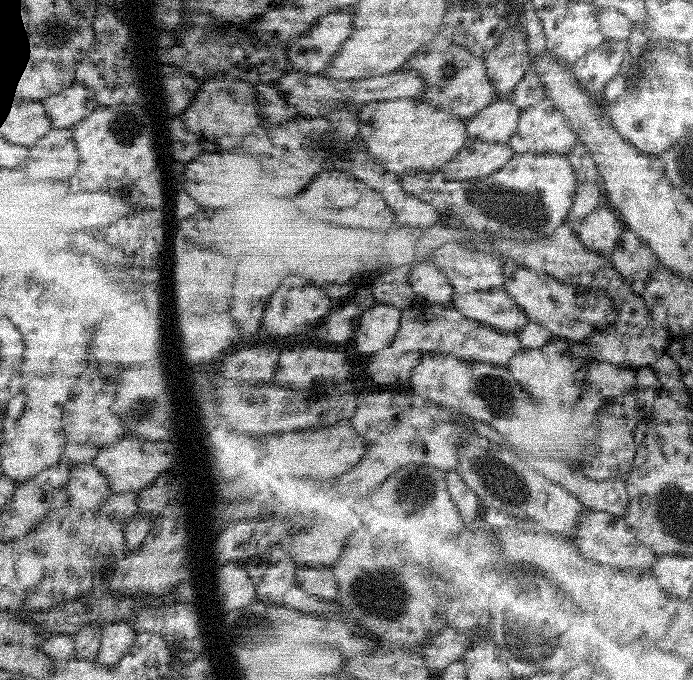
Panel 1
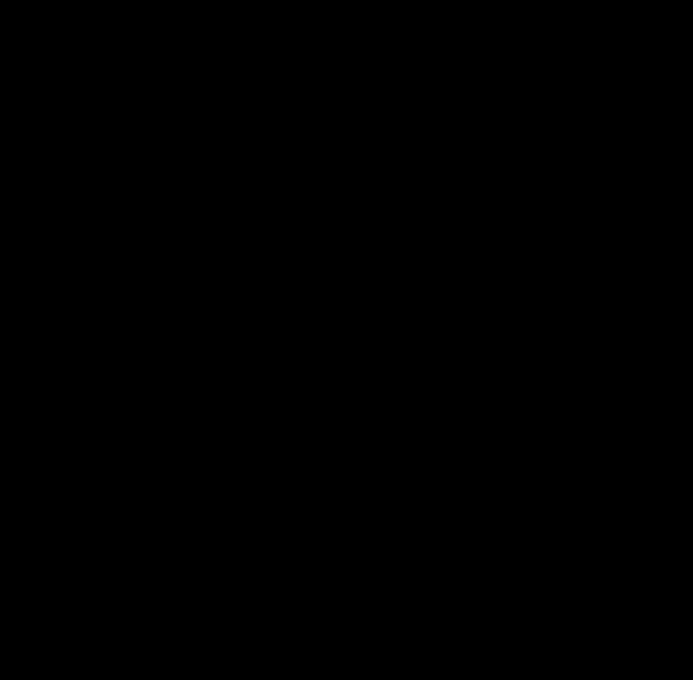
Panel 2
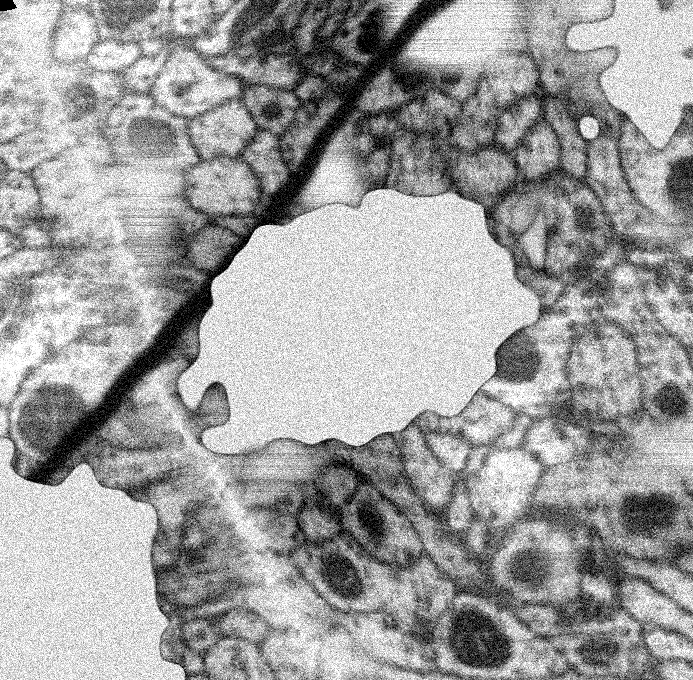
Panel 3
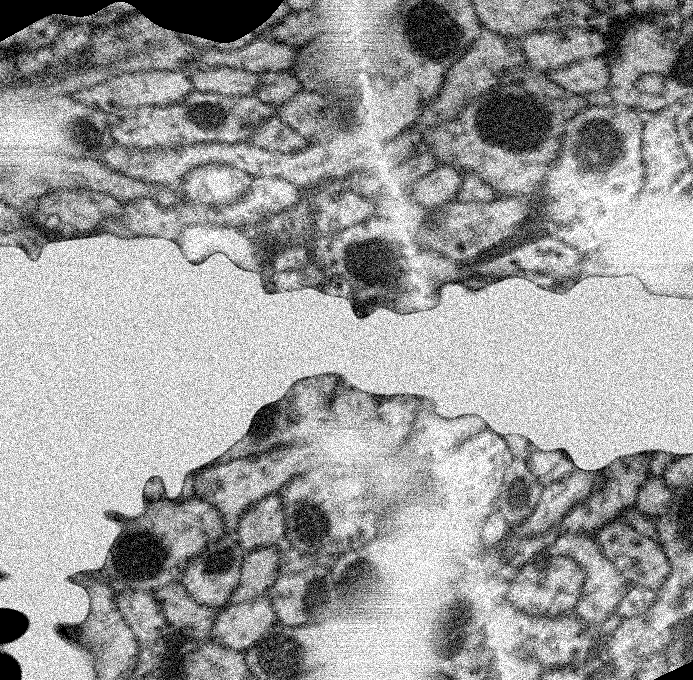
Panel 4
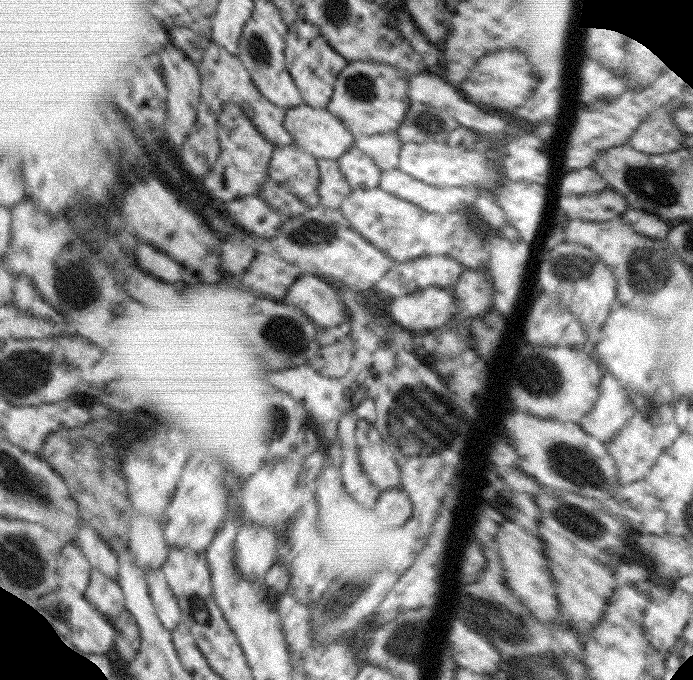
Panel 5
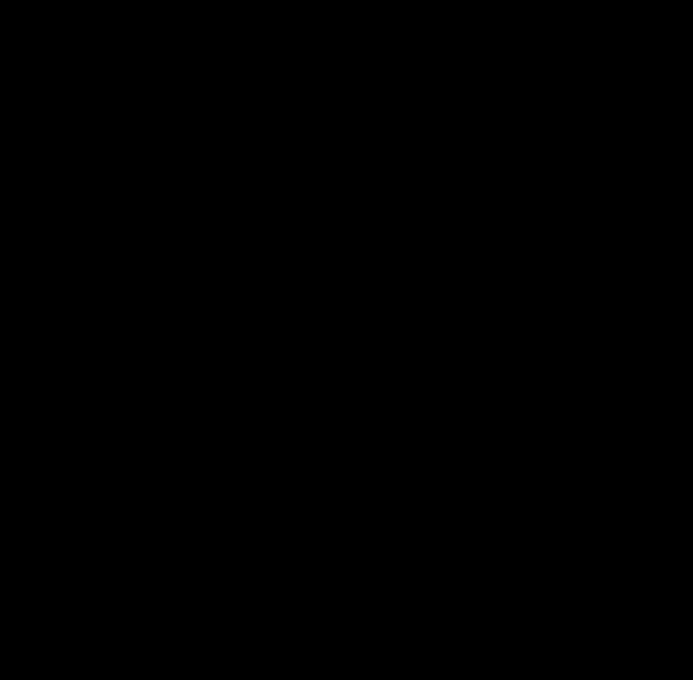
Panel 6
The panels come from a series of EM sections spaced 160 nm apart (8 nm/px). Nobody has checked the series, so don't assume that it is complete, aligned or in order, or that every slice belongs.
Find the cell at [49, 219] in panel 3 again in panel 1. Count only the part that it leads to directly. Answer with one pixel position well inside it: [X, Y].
[121, 152]

